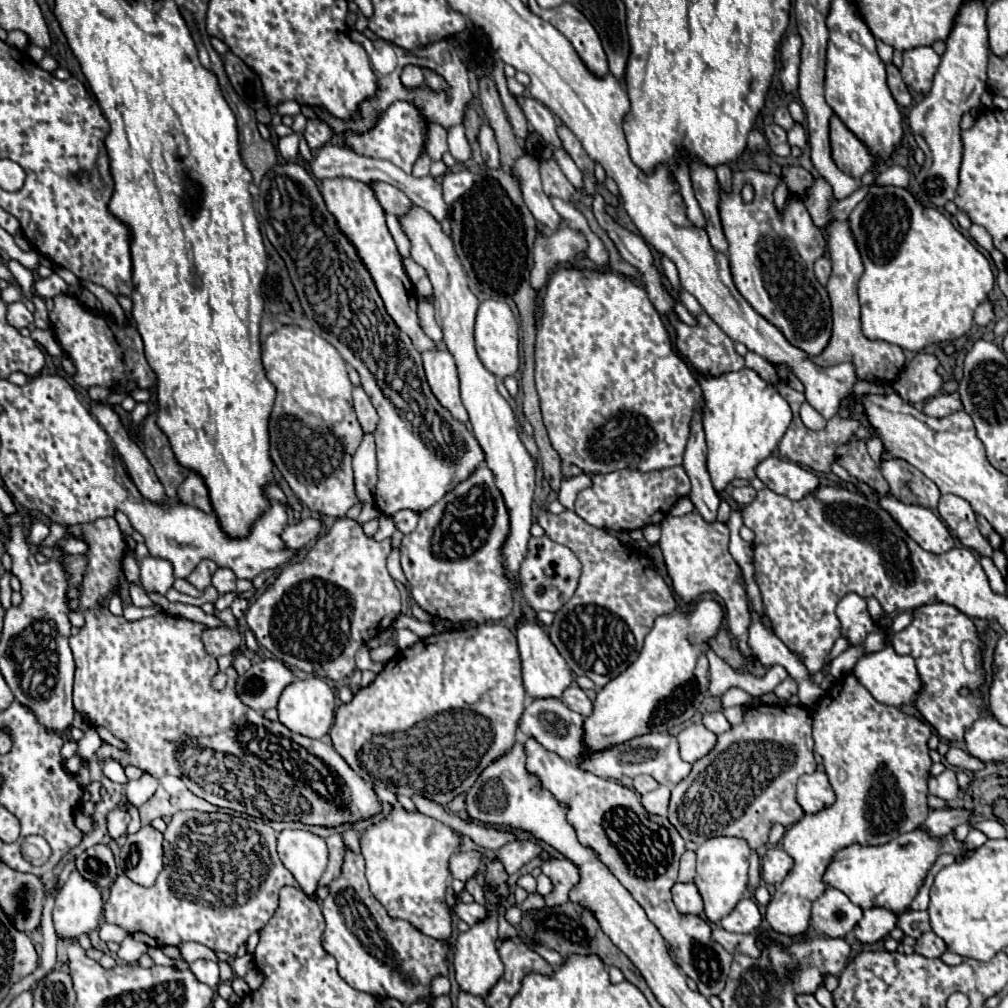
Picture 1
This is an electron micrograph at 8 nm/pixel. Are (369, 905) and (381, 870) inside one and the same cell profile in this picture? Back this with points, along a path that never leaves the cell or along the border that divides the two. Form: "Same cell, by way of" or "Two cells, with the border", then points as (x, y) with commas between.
Two cells, with the border (361, 852), (365, 859), (365, 876), (372, 895), (380, 901), (384, 909), (392, 917), (409, 921), (416, 929), (419, 929)

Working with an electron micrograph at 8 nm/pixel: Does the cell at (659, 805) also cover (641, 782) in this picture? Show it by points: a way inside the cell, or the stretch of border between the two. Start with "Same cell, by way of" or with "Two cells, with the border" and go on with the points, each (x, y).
Two cells, with the border (641, 795), (645, 795), (646, 793), (649, 793), (650, 791), (657, 789), (659, 785)

